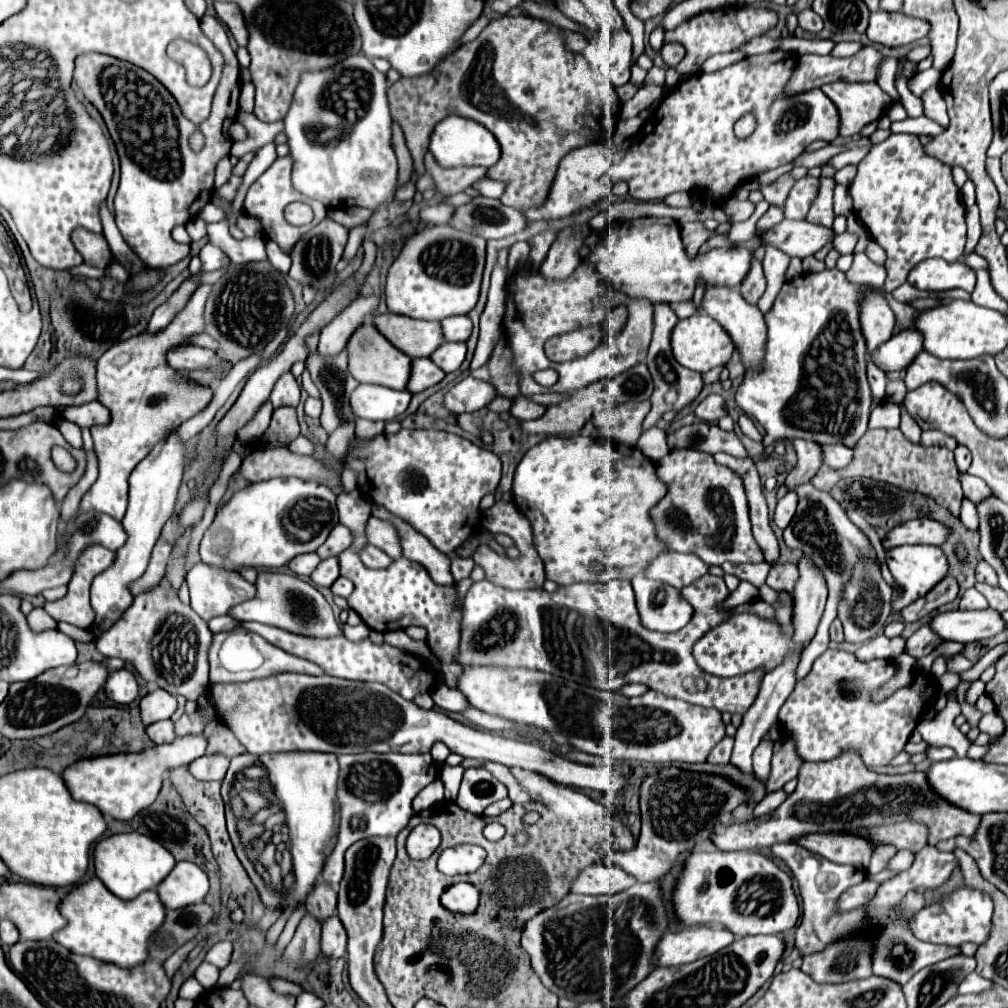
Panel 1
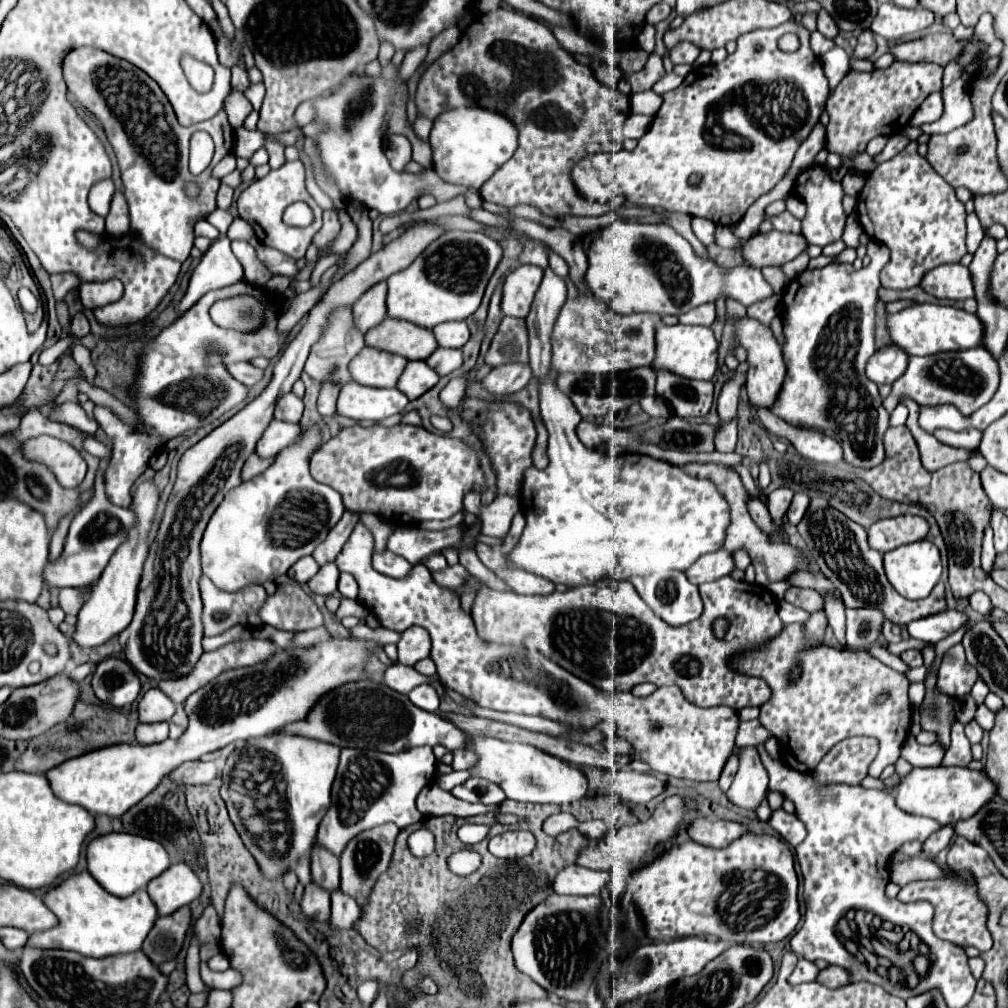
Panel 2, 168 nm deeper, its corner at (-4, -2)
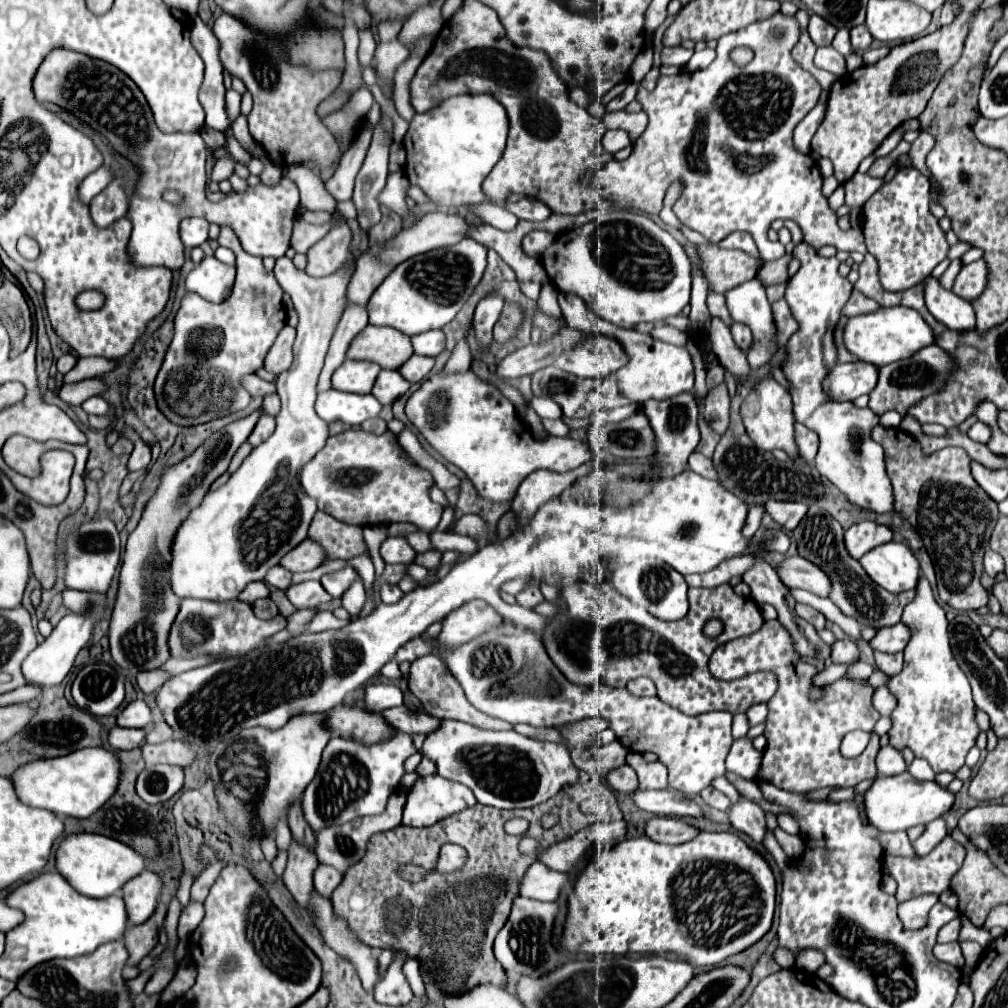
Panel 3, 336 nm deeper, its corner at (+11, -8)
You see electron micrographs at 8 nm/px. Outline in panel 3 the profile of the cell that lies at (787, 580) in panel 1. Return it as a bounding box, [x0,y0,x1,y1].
[796,603,826,631]

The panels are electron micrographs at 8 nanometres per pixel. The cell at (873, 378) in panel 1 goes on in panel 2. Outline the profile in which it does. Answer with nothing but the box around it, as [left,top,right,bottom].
[903,399,979,471]

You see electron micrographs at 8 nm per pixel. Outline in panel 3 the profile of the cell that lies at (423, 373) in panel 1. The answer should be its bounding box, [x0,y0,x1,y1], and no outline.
[372,371,410,405]

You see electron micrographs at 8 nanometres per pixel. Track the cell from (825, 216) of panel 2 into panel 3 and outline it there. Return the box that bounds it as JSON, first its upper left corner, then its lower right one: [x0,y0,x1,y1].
[582,13,866,261]

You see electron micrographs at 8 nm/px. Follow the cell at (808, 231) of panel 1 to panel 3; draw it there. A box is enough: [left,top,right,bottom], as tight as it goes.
[698,245,762,293]

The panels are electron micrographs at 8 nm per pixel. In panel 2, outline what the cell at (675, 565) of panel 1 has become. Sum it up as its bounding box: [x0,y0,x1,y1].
[685,549,735,585]

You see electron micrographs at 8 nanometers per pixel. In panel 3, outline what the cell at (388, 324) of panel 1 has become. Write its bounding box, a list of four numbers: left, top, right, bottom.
[348,325,414,369]

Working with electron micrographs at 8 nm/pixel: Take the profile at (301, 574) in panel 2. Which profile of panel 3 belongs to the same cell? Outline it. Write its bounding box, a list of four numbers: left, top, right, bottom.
[266,565,292,589]

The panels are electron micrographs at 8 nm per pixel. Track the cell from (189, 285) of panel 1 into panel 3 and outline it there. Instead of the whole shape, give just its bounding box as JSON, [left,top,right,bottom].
[186,257,236,303]

